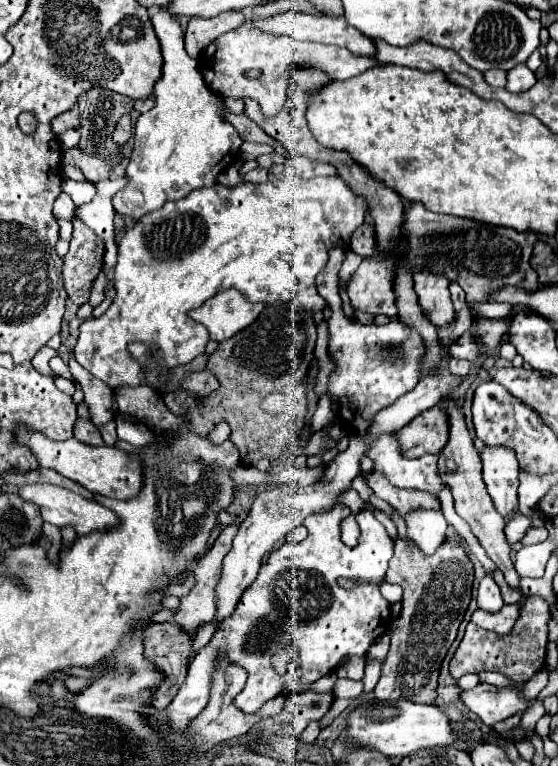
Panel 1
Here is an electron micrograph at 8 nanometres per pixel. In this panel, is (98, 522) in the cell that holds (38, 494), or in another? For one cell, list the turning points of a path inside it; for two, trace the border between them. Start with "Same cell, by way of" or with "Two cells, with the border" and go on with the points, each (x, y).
Same cell, by way of (94, 515)

